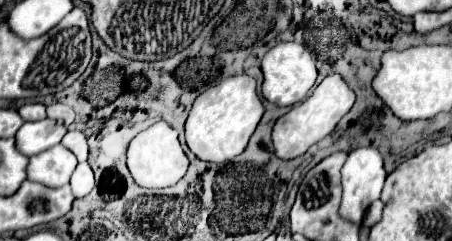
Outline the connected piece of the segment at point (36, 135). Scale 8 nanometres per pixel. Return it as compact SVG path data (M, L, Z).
M44 118L38 122L24 122L16 132L16 148L26 156L36 156L52 146L56 146L68 128L56 120Z

